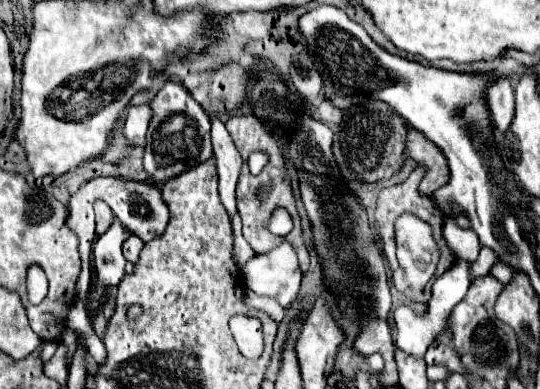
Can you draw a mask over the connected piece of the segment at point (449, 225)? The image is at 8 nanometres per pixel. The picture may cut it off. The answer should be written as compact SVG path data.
M448 217L444 223L444 239L448 243L448 247L452 247L454 255L458 259L476 259L478 251L480 251L480 241L478 235L472 227L462 229L454 217Z

